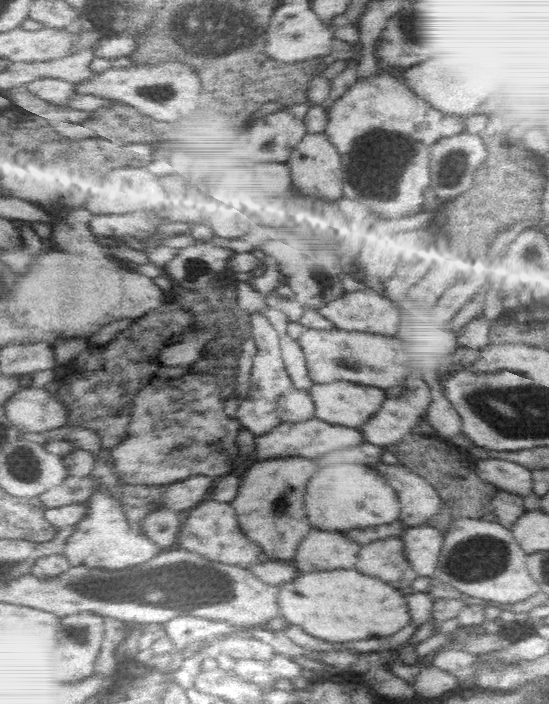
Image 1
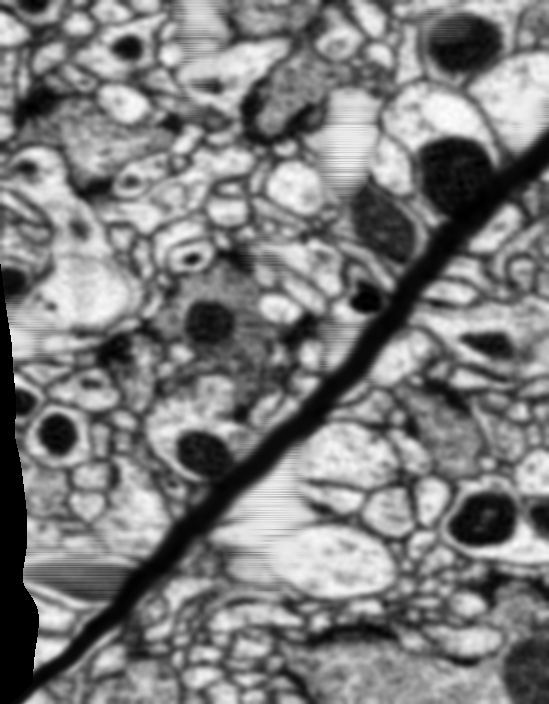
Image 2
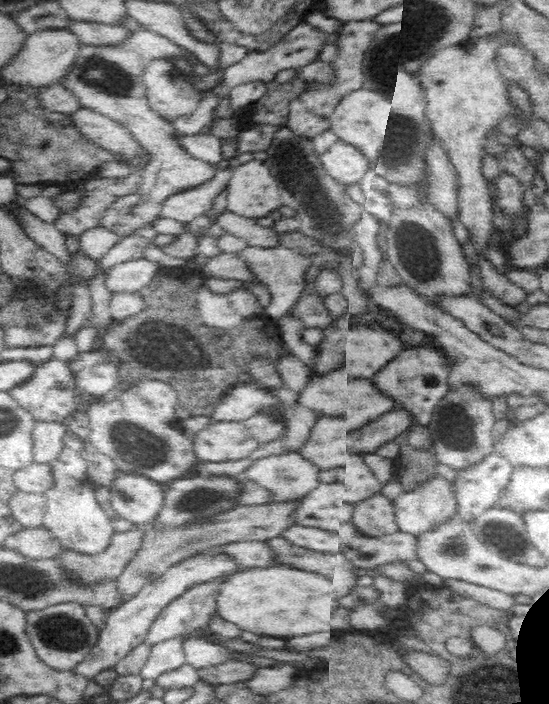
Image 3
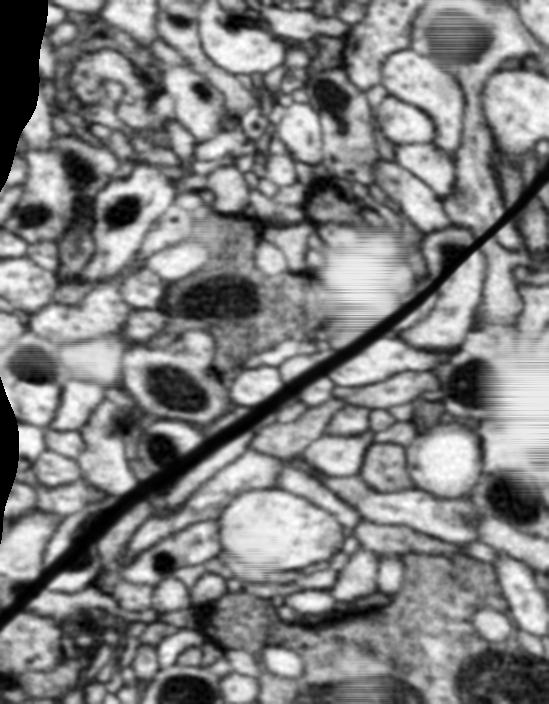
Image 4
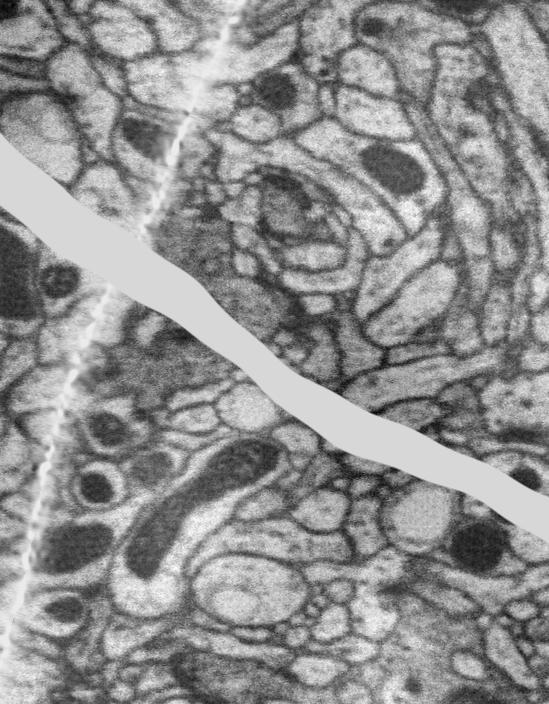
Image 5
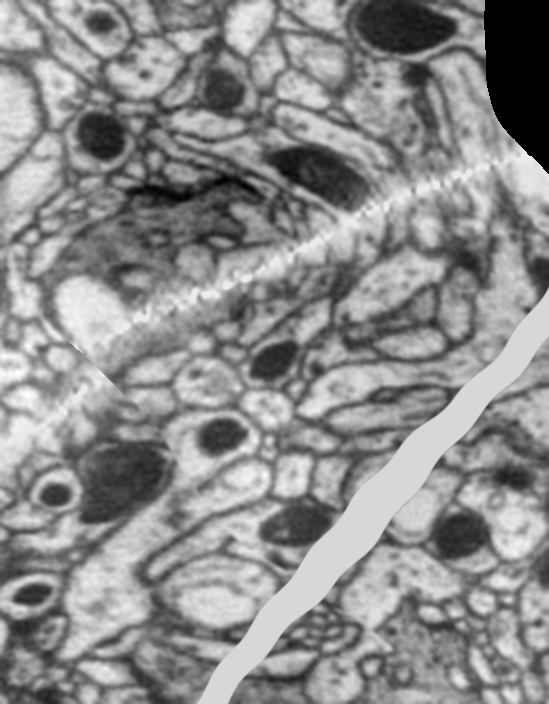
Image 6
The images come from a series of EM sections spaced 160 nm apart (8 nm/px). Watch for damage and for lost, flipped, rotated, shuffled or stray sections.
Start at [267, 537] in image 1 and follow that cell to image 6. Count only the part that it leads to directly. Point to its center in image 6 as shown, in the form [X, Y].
[271, 410]

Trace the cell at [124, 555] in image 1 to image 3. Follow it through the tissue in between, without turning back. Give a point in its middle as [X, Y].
[75, 517]

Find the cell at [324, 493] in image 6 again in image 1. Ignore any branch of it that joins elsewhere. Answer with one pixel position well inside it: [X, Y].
[385, 560]

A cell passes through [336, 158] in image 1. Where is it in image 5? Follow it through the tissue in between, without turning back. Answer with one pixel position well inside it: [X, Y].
[358, 112]

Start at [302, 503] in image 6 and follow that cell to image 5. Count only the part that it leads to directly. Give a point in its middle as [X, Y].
[281, 538]

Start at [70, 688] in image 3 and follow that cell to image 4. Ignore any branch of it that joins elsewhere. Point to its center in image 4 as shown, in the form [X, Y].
[17, 578]

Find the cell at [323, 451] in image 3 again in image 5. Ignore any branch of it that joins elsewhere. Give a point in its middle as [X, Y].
[367, 395]

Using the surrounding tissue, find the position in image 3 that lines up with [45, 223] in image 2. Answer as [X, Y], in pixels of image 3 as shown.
[0, 234]

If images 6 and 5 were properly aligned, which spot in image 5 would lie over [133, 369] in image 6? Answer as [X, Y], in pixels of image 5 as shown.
[174, 391]

